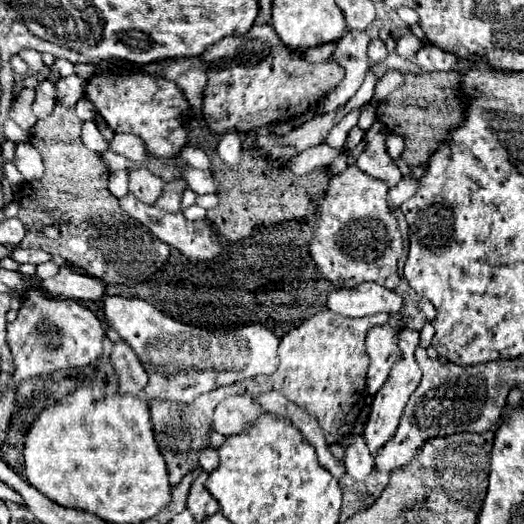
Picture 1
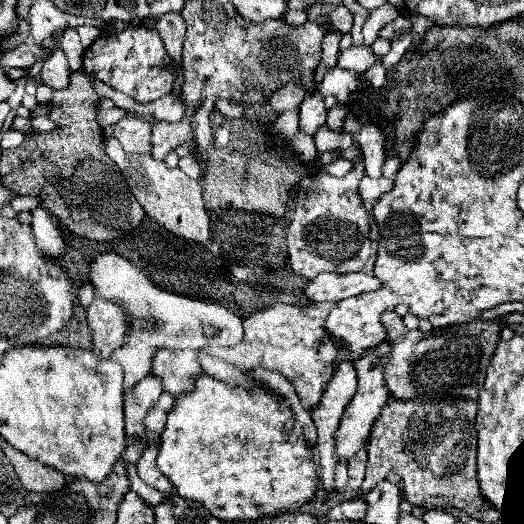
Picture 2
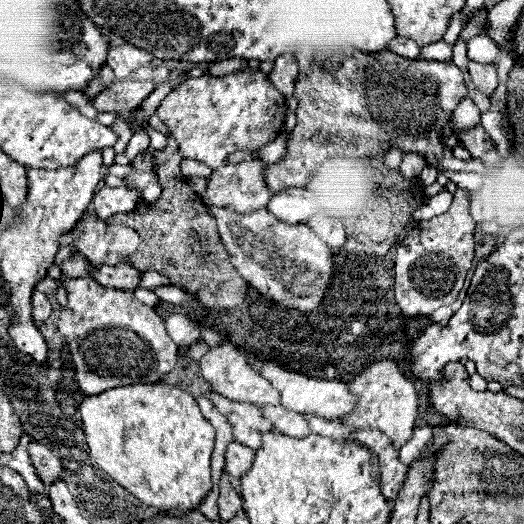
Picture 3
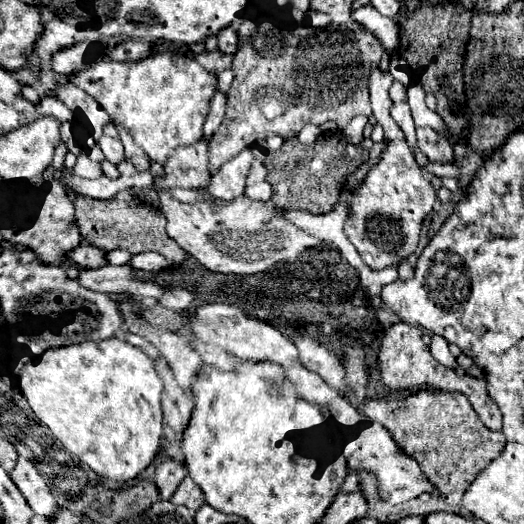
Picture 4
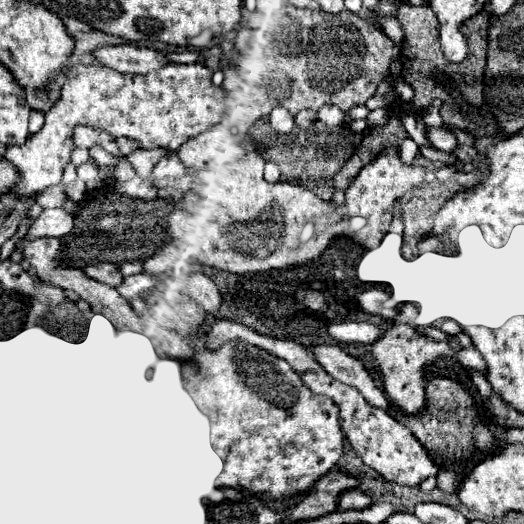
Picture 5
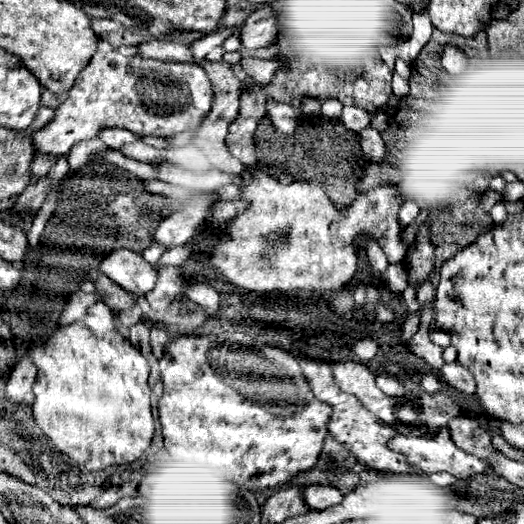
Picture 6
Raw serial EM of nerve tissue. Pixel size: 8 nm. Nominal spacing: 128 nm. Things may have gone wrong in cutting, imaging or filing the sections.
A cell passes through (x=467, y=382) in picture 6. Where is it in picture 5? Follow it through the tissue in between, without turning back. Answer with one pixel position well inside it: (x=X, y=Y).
(x=471, y=359)

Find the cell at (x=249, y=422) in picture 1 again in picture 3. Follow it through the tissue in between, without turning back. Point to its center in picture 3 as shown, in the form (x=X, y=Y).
(x=248, y=423)

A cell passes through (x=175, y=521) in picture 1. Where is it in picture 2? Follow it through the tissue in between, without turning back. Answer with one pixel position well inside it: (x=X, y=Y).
(x=133, y=514)

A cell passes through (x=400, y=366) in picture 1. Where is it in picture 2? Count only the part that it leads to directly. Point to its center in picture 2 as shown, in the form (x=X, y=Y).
(x=371, y=398)

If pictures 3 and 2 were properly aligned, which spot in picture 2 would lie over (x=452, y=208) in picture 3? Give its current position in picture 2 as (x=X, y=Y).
(x=341, y=169)

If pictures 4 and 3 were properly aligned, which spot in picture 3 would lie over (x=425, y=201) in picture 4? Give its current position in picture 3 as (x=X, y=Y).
(x=480, y=245)

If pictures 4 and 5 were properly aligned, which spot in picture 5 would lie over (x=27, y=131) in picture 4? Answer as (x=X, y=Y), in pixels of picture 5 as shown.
(x=25, y=151)

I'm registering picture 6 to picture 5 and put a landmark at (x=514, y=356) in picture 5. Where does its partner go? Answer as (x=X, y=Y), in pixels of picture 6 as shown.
(x=513, y=370)

